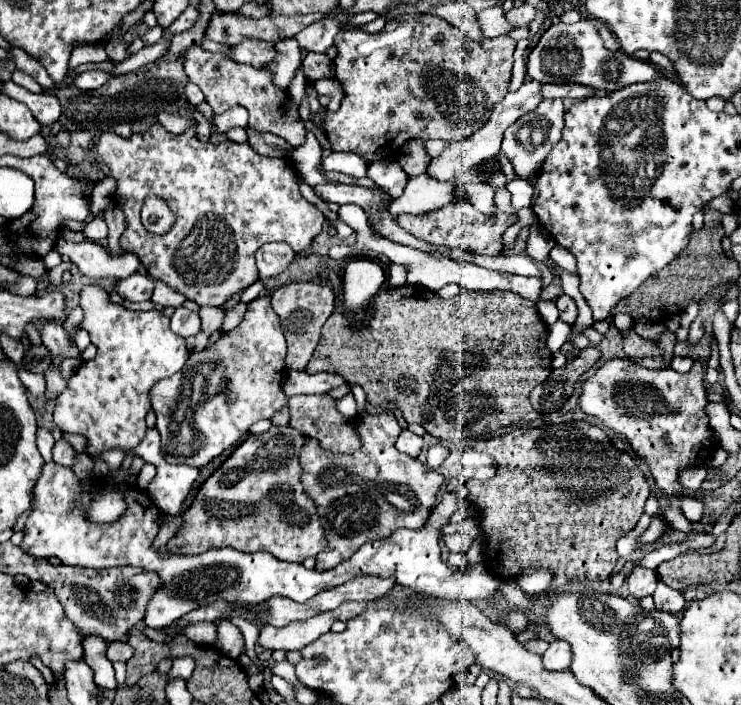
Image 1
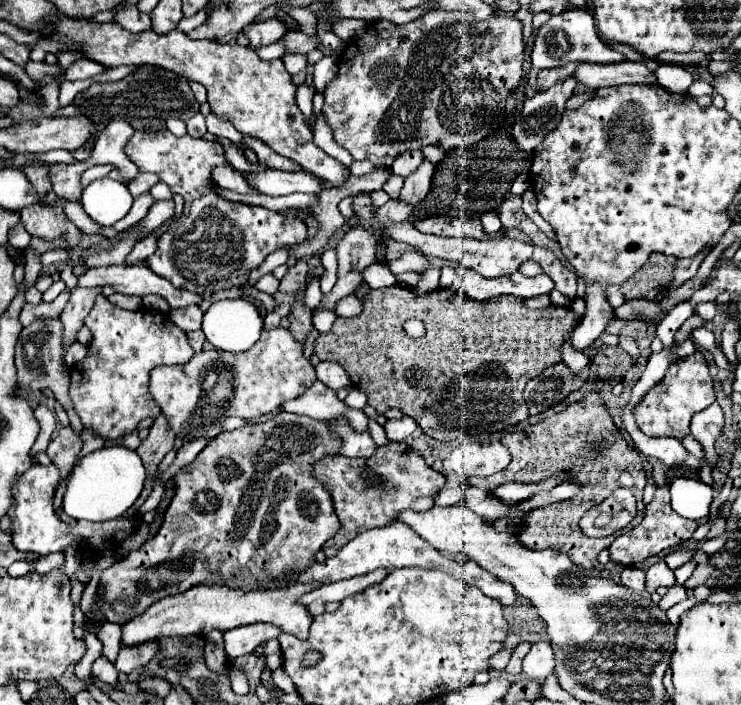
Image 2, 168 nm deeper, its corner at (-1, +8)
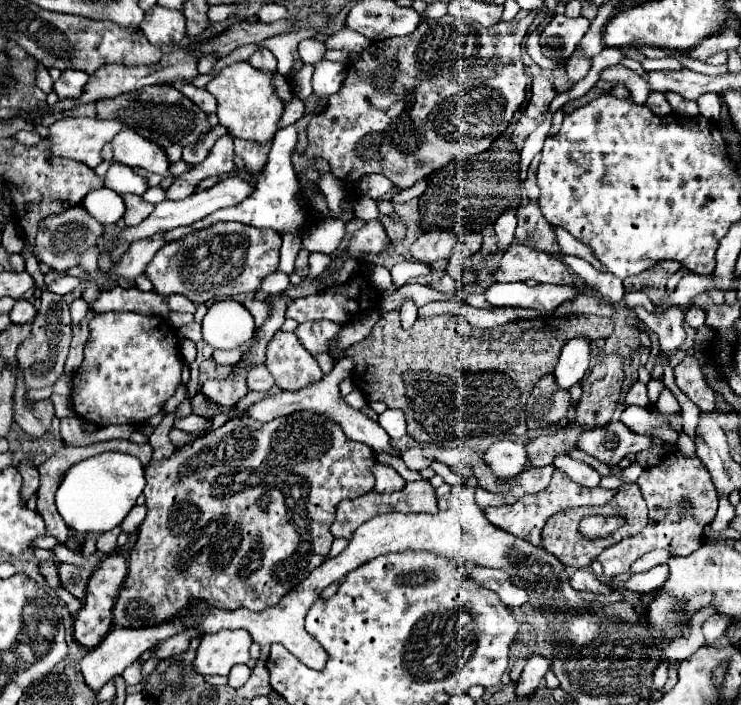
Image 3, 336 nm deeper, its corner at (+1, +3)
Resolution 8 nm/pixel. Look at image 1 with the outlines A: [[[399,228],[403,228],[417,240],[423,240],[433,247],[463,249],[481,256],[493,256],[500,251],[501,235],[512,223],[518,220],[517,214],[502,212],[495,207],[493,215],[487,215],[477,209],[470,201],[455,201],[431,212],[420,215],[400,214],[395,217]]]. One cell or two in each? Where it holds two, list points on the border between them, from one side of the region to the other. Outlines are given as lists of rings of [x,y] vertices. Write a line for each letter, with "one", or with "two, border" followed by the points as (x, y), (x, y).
A: one

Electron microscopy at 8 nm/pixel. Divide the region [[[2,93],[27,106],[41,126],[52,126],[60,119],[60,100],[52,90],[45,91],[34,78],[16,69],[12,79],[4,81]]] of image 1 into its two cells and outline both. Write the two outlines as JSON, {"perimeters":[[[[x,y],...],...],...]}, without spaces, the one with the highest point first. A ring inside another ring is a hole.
{"perimeters":[[[[19,69],[14,71],[11,80],[14,81],[16,85],[20,85],[26,88],[26,90],[33,92],[33,94],[41,94],[45,91],[32,76],[25,74],[25,72],[22,72]]],[[[8,80],[3,82],[1,92],[27,106],[41,126],[51,127],[60,119],[62,112],[60,100],[52,90],[33,94],[26,88],[16,85],[14,81]]]]}

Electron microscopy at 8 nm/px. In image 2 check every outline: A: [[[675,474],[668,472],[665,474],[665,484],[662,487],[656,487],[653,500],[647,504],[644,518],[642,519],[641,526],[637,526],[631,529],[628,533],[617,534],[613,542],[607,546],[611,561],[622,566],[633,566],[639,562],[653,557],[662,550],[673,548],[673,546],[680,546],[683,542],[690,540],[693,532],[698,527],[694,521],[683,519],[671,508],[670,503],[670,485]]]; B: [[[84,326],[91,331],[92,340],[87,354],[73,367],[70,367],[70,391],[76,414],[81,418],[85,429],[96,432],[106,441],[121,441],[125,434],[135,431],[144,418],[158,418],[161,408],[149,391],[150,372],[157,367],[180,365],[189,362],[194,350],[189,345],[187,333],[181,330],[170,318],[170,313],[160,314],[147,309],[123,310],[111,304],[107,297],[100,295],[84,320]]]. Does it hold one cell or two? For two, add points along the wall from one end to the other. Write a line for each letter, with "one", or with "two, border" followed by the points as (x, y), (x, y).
A: one
B: one

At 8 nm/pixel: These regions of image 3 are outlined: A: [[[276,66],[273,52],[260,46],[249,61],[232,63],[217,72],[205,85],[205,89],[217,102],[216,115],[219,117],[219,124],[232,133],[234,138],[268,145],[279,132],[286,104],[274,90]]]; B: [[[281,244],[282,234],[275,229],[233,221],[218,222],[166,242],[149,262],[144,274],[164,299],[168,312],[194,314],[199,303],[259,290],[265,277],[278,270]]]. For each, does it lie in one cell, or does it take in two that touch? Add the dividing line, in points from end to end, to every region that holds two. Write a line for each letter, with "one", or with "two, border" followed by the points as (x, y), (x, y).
A: two, border (247, 62), (254, 68), (275, 72)
B: two, border (162, 296), (180, 293), (196, 304)

